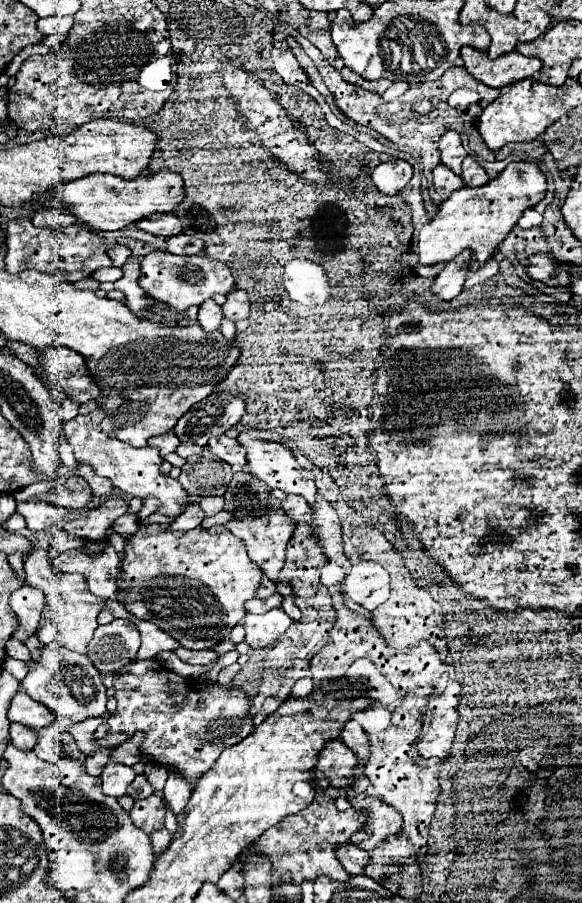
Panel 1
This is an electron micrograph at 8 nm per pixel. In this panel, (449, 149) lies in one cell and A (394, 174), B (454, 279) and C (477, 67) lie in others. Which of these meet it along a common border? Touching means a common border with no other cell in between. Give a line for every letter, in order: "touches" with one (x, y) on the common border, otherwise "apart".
A: apart
B: apart
C: apart

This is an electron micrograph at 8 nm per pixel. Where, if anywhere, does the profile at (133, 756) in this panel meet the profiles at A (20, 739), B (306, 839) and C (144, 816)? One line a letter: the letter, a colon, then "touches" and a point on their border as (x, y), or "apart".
A: apart
B: apart
C: apart

